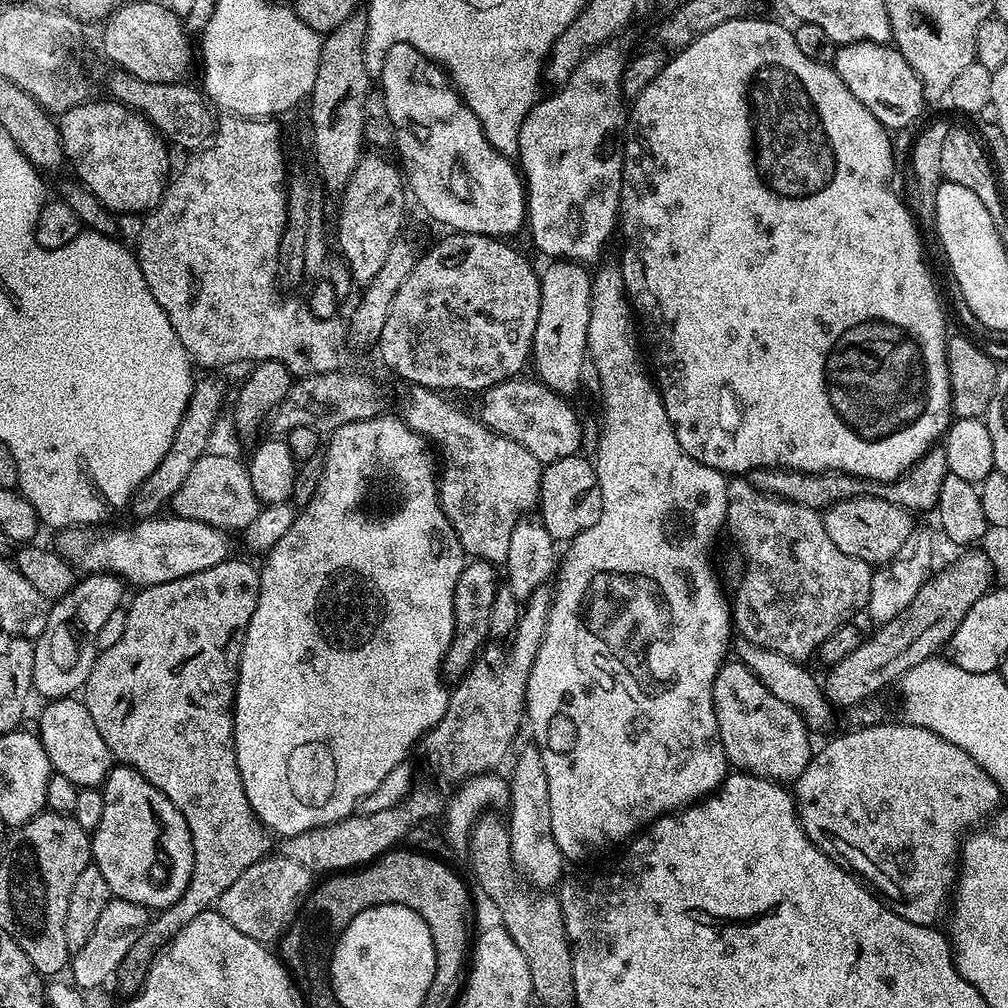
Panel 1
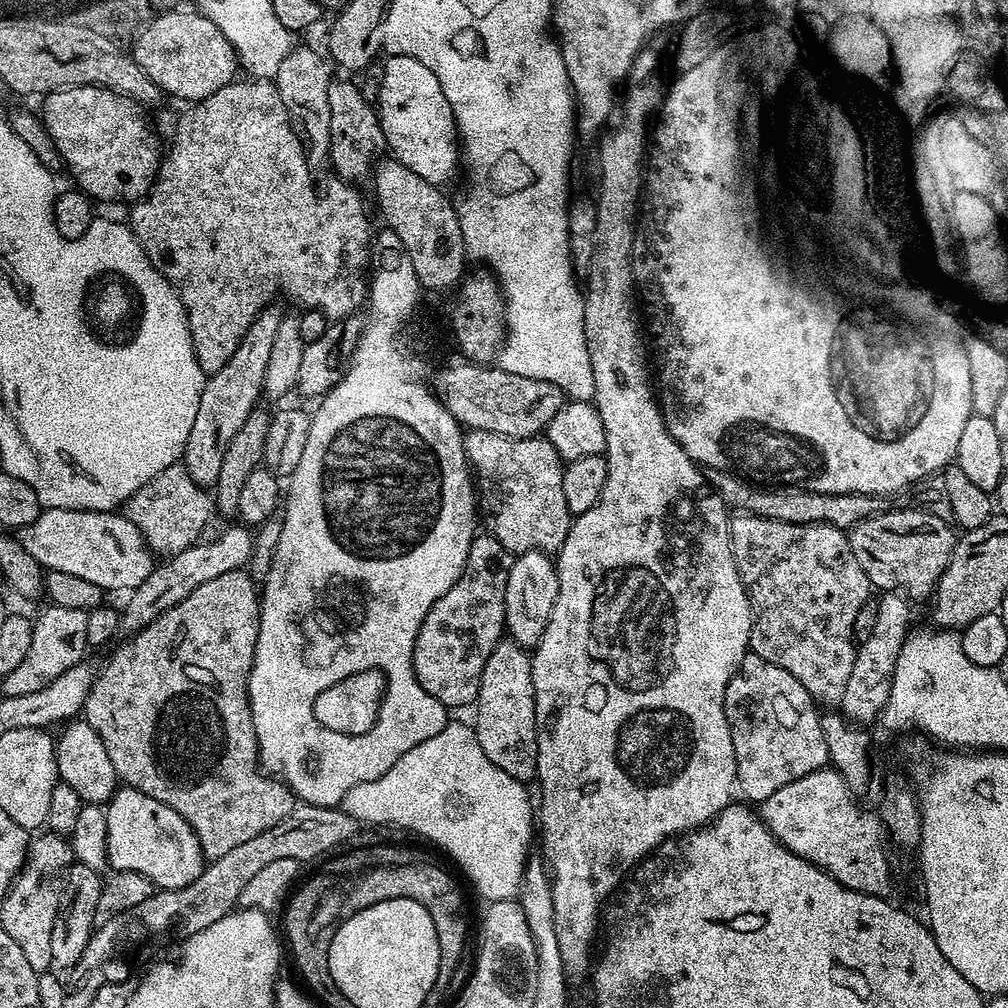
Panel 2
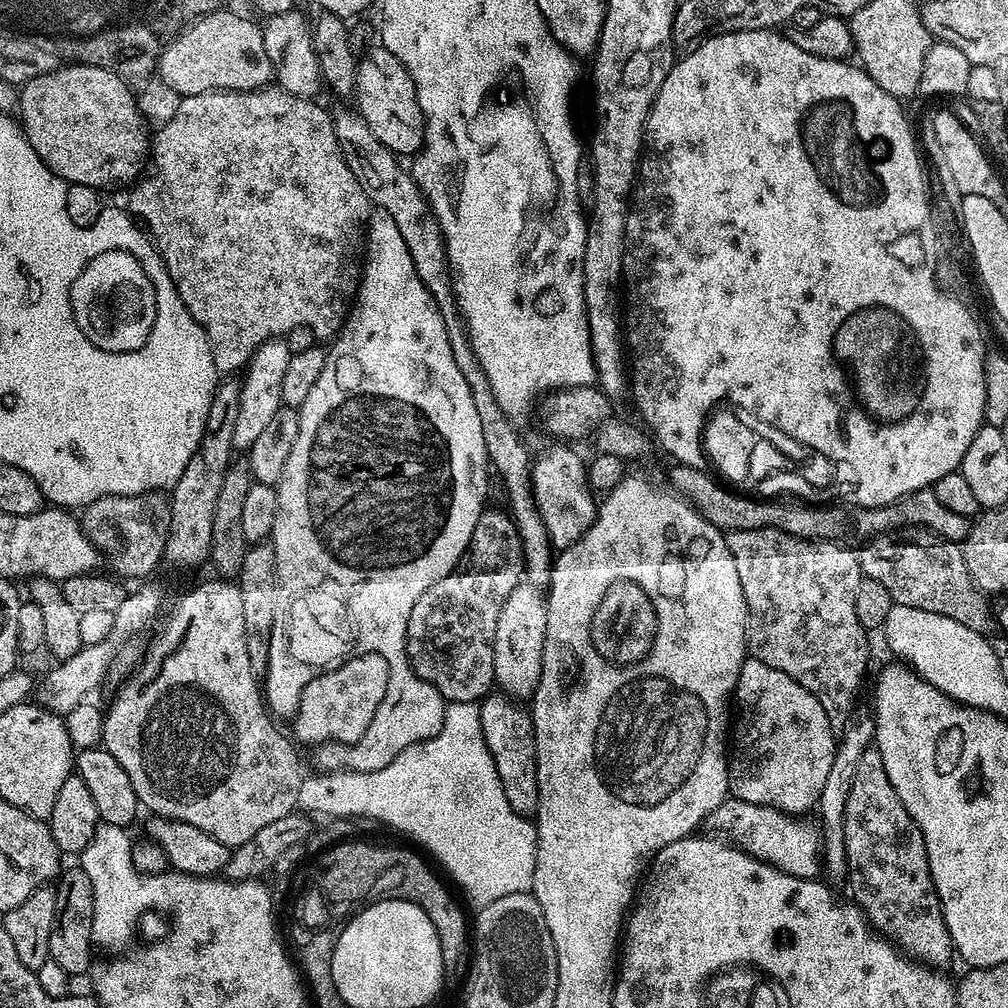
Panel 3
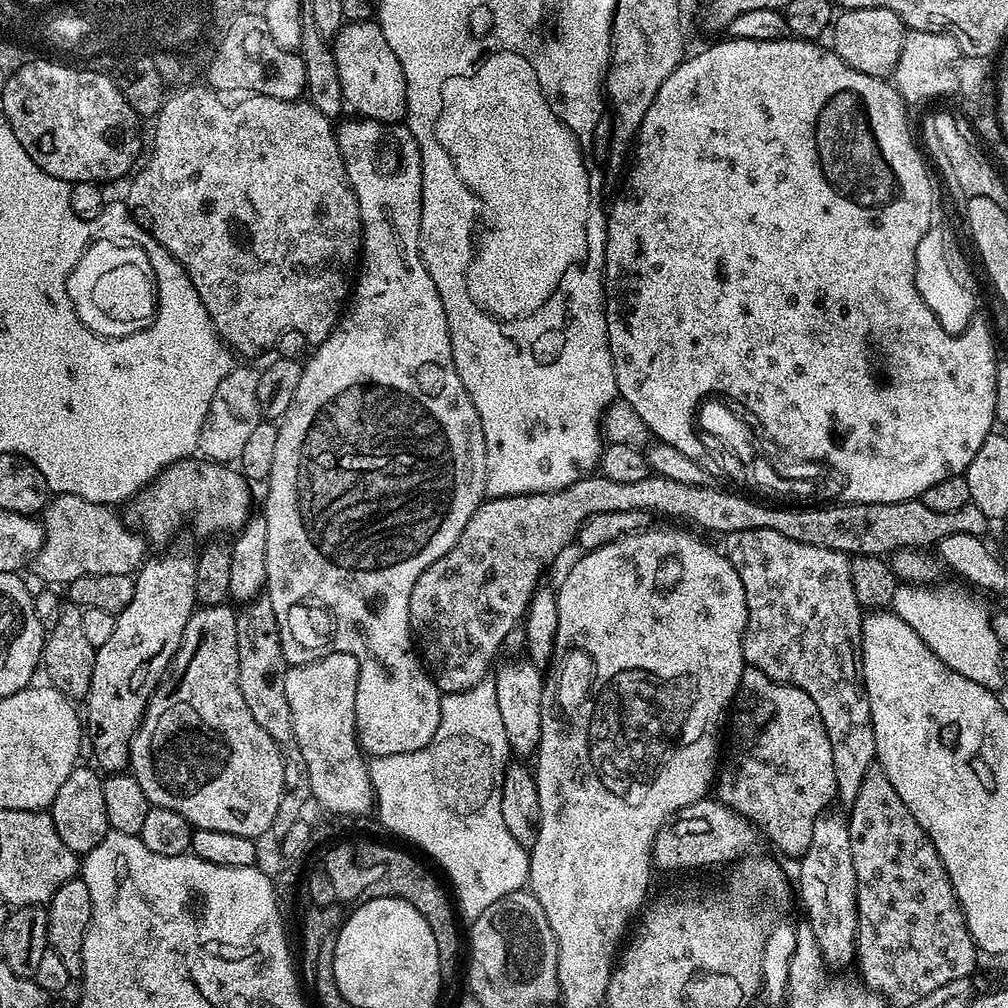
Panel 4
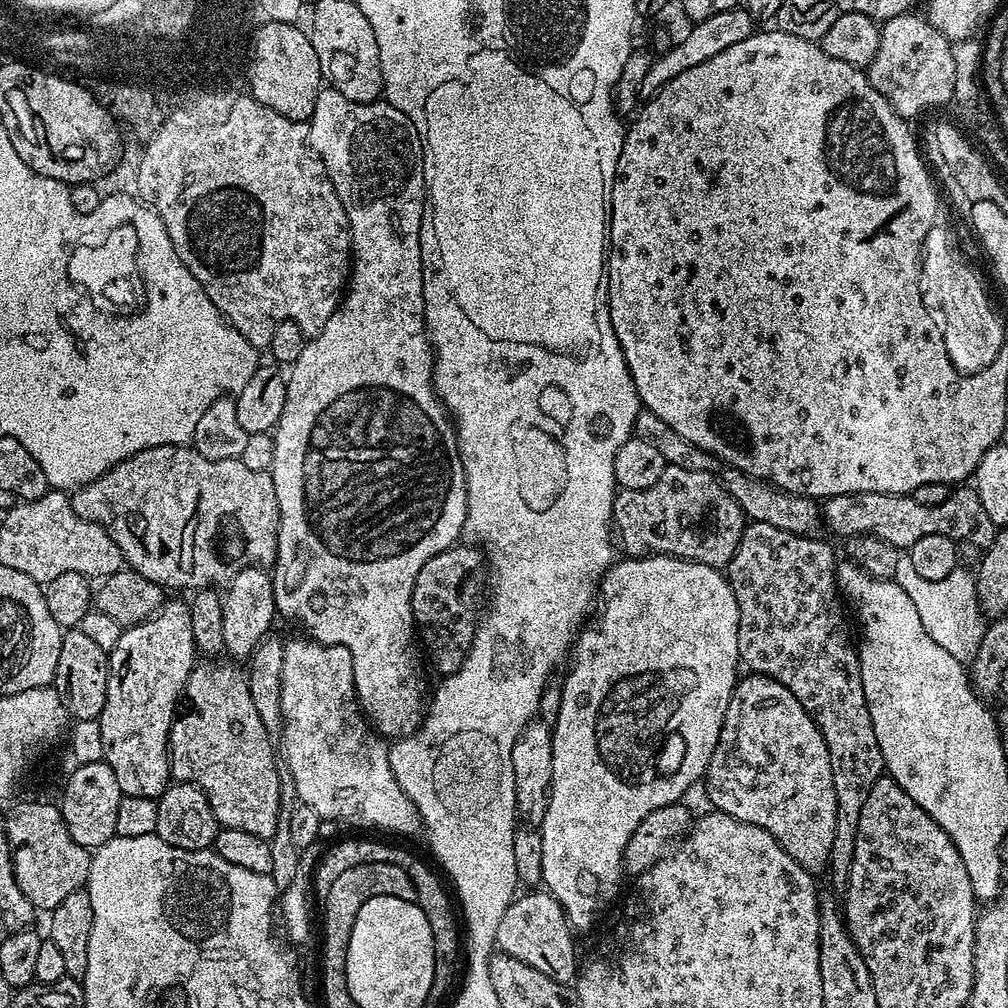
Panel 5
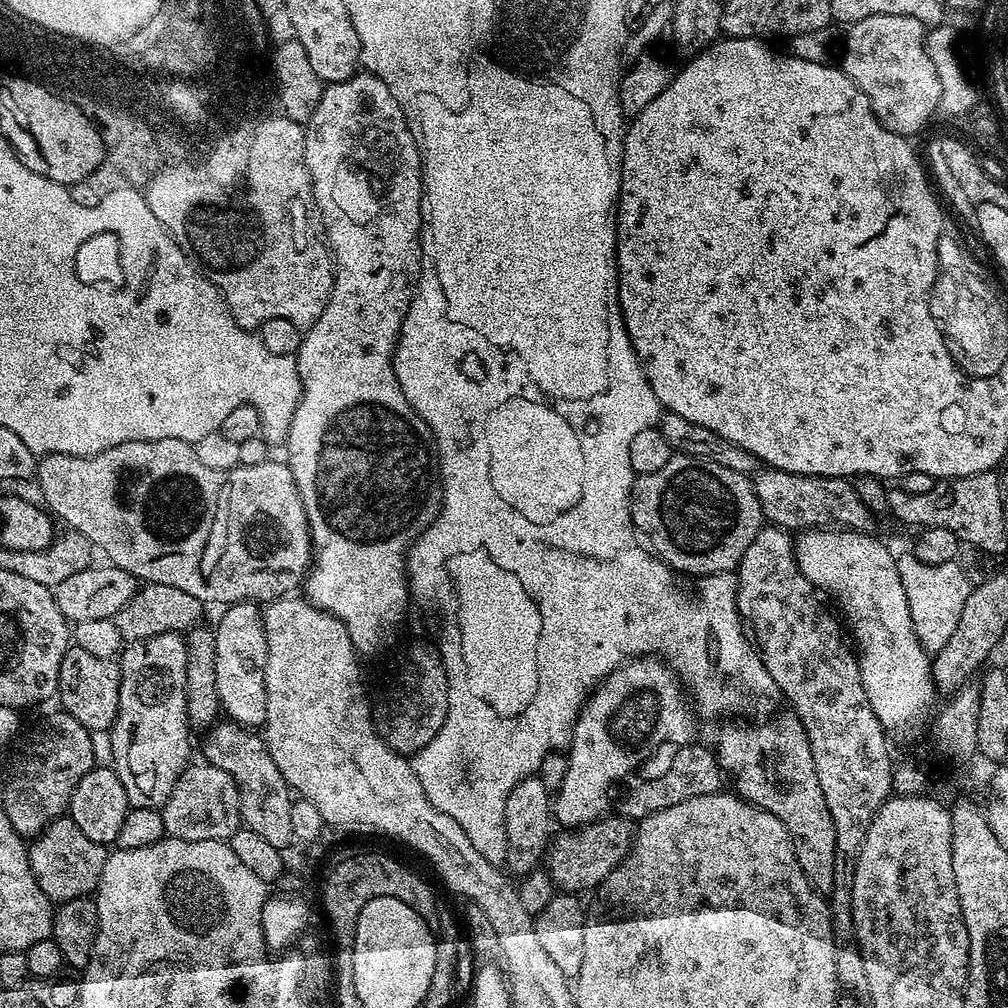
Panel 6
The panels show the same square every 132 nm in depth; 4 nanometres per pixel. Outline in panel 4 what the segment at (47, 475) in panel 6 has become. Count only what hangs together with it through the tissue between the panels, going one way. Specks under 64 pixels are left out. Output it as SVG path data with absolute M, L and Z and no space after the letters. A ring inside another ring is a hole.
M200 458L173 460L135 497L134 503L140 507L144 519L143 535L151 543L153 540L164 544L179 530L180 520L192 520L197 534L203 538L220 534L216 532L235 534L254 512L252 492L248 488L251 488L249 481L227 464L213 464Z

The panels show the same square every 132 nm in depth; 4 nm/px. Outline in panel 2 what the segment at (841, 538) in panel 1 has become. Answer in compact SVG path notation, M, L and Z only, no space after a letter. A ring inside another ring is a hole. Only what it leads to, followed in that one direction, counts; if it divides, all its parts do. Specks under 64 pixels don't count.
M914 508L895 511L881 510L877 516L858 522L848 532L850 550L854 558L858 558L858 566L862 566L873 589L880 588L884 592L903 590L909 601L927 601L935 593L936 583L950 562L957 533L949 521L934 518L934 514Z

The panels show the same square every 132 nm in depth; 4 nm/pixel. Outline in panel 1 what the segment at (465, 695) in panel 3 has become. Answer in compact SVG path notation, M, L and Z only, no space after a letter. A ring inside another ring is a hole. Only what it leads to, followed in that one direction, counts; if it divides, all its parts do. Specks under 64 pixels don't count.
M473 559L465 563L462 574L458 578L458 586L454 586L454 638L444 655L442 669L443 675L449 681L455 682L467 672L489 639L490 609L494 606L498 587L496 572L497 569L487 560Z

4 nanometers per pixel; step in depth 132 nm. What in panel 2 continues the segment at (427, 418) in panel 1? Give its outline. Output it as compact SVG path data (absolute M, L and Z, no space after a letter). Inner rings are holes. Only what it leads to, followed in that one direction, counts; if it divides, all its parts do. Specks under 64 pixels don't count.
M490 430L464 432L464 457L474 477L478 512L487 535L494 537L509 554L559 553L572 526L573 517L562 494L565 465L545 438L515 440Z

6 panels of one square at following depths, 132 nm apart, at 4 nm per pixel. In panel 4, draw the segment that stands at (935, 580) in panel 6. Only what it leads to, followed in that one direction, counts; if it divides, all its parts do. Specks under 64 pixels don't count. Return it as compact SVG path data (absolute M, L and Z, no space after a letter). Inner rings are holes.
M901 583L897 587L890 608L896 613L906 626L914 629L914 634L950 666L958 674L970 678L970 682L978 682L978 686L986 686L993 690L1000 690L1005 687L1002 682L1002 662L1000 661L1001 647L998 638L992 629L992 617L989 609L984 609L974 597L960 588L940 588L941 586L921 586L919 584Z

